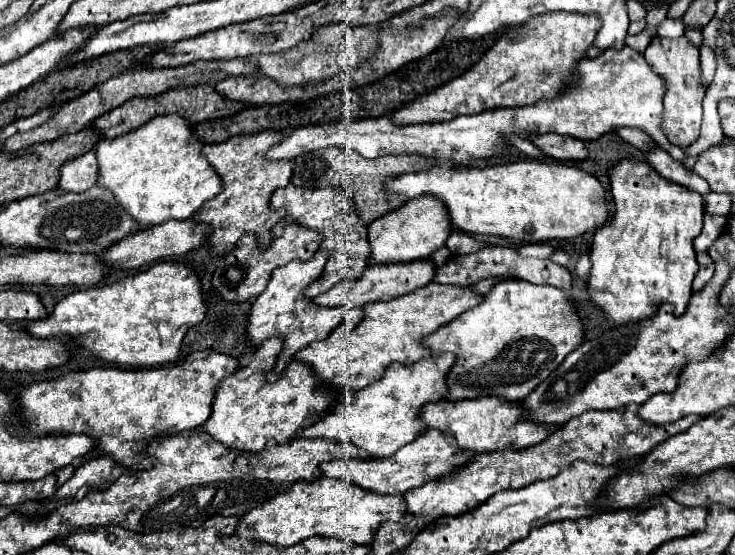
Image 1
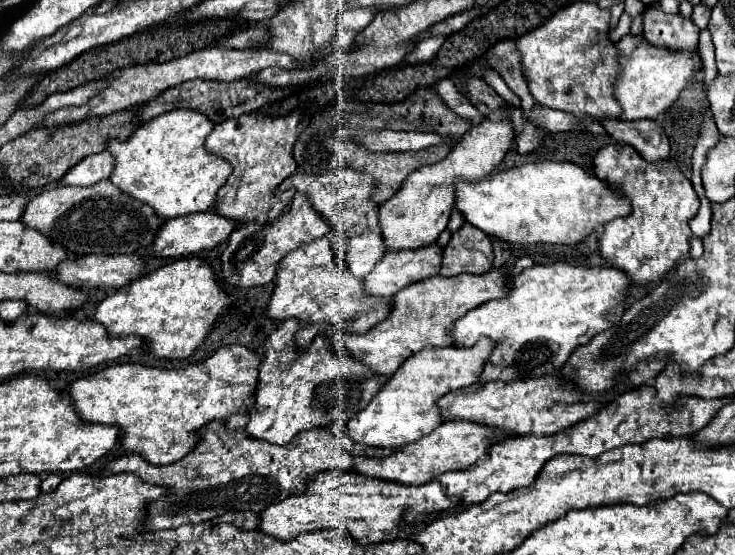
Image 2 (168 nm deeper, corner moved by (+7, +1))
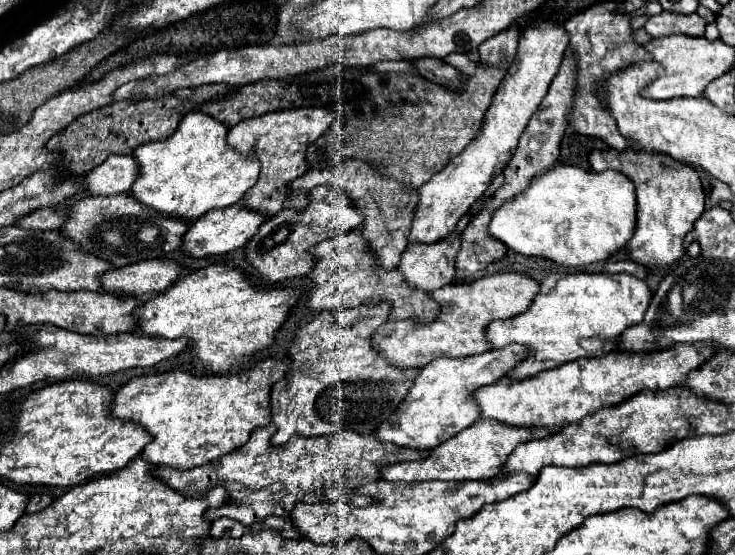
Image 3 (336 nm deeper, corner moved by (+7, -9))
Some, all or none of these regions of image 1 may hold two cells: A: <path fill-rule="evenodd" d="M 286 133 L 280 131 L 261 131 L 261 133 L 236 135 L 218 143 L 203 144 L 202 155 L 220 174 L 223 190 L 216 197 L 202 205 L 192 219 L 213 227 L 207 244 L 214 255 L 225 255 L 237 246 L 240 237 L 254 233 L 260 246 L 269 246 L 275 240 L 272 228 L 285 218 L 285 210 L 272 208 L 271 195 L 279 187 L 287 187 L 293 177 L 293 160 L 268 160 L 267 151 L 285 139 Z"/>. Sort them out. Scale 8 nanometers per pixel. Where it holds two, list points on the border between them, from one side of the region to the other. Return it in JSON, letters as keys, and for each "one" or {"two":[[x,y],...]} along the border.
{"A":"one"}

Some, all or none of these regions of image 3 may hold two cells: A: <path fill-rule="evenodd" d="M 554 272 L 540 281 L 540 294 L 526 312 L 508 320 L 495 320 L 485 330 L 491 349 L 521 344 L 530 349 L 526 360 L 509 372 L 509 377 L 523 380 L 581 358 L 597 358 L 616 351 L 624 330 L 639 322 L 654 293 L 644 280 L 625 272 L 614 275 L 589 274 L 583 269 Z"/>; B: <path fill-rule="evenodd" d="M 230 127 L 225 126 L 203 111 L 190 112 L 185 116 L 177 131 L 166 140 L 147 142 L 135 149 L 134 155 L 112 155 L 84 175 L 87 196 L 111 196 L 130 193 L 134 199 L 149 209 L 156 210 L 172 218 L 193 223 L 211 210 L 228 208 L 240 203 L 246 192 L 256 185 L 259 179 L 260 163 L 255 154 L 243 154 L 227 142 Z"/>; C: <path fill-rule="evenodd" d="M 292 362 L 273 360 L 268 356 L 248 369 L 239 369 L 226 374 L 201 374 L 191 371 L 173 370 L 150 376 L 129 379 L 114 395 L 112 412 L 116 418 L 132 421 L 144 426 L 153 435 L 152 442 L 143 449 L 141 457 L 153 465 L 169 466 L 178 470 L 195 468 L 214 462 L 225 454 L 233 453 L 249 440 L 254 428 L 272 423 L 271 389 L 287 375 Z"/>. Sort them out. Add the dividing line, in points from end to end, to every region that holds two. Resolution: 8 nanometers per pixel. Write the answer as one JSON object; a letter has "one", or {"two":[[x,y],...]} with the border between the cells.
{"A":"one","B":{"two":[[134,155],[137,160],[137,176],[129,190],[130,192]]},"C":"one"}

